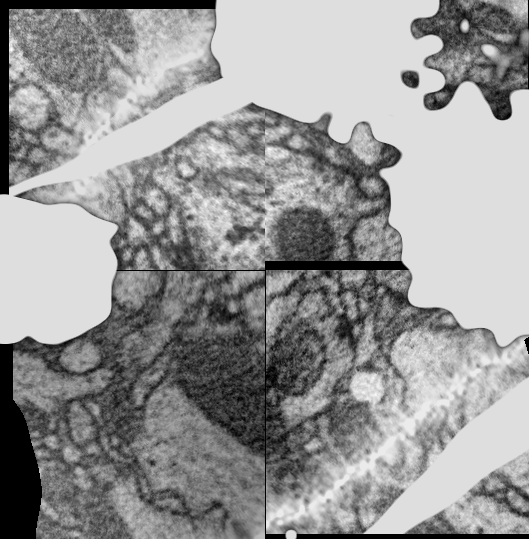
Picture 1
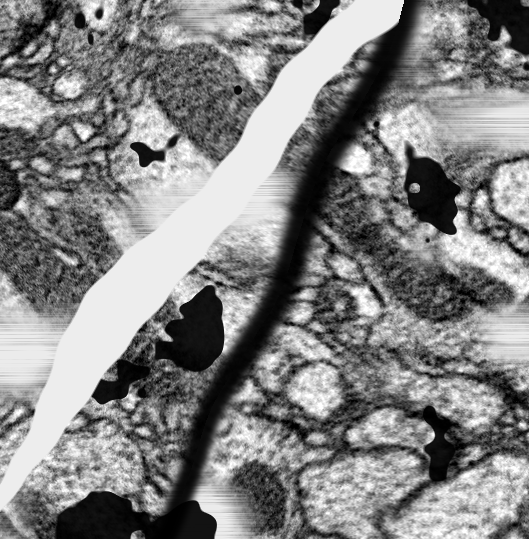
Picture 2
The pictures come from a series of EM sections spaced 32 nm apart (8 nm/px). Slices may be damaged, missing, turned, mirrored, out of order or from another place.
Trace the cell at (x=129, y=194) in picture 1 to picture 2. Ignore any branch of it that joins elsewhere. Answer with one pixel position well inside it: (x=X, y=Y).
(x=33, y=286)

